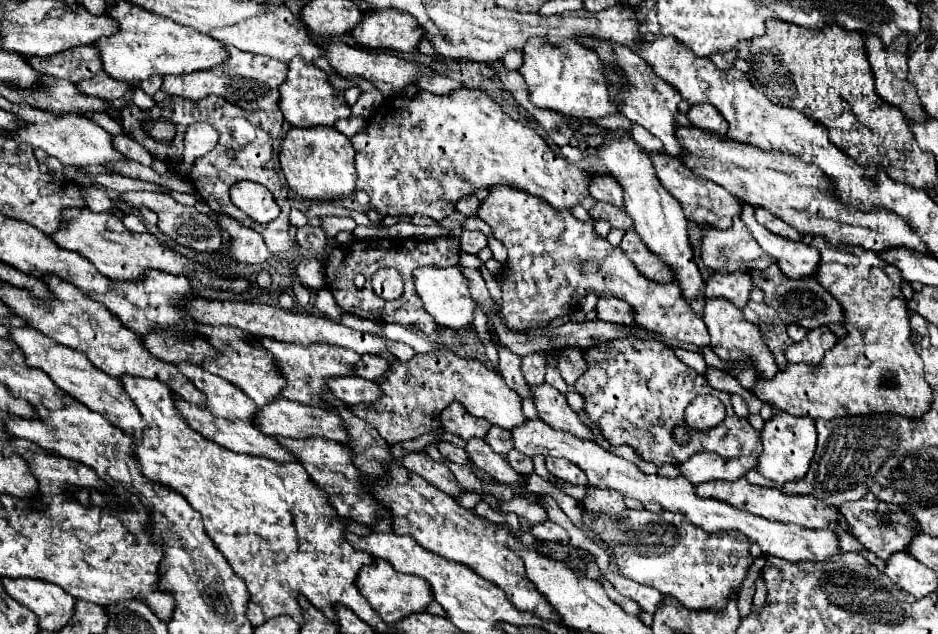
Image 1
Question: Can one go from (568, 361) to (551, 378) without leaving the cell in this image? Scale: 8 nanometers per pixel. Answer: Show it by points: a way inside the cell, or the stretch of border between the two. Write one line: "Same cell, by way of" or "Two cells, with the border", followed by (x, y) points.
Two cells, with the border (555, 362), (556, 367), (561, 371), (561, 376), (563, 377), (563, 380), (565, 380), (565, 382), (571, 388)

